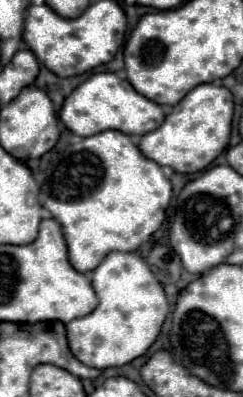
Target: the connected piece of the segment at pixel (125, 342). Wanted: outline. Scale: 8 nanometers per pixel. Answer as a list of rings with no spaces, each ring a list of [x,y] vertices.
[[[109,253],[93,271],[93,289],[99,305],[85,317],[67,323],[67,339],[73,355],[95,369],[121,367],[141,357],[157,339],[161,325],[169,313],[165,291],[153,277],[145,259],[135,253]]]

